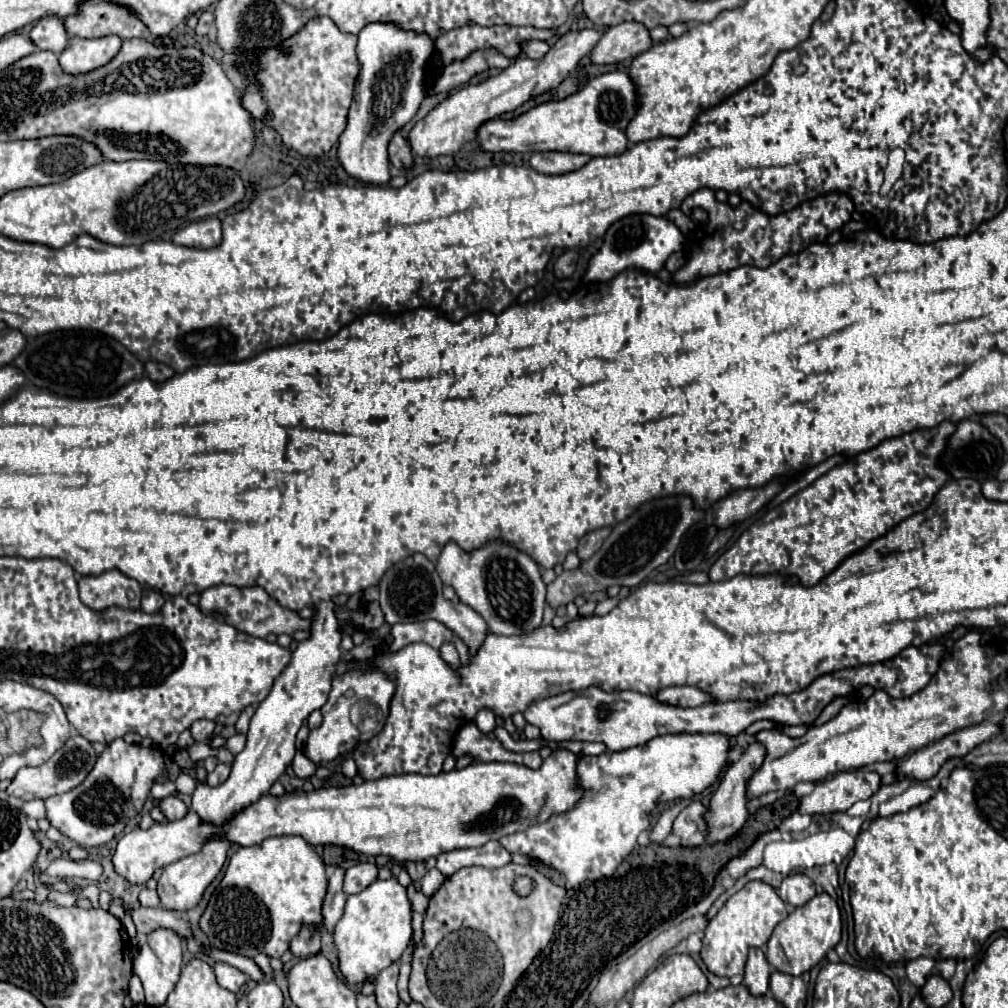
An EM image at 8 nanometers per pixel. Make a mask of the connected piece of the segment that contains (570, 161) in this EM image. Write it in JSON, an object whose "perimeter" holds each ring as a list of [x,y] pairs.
{"perimeter":[[[534,152],[530,158],[530,166],[542,174],[566,174],[582,168],[588,162],[590,156],[570,152]]]}

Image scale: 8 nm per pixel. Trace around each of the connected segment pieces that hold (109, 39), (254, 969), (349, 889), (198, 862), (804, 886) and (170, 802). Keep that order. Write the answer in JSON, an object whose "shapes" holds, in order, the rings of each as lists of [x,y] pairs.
{"shapes":[[[[74,36],[60,54],[60,66],[68,74],[86,74],[110,62],[120,50],[120,46],[122,40],[118,36],[104,36],[98,40]]],[[[210,946],[210,950],[208,950],[208,956],[212,958],[212,960],[220,960],[220,962],[226,962],[226,964],[230,964],[230,966],[234,966],[234,968],[238,968],[240,972],[244,972],[248,978],[252,978],[254,982],[262,982],[264,980],[264,976],[262,976],[262,970],[254,964],[254,960],[252,958],[246,958],[246,956],[238,956],[238,954],[232,954],[232,952],[226,952],[226,950],[218,950],[218,948],[214,948],[214,946]]],[[[358,862],[352,868],[346,870],[346,880],[344,880],[344,892],[356,894],[368,888],[374,880],[378,880],[378,866],[374,862]]],[[[210,840],[198,854],[192,854],[174,864],[168,864],[162,872],[162,876],[158,880],[158,888],[156,888],[162,906],[168,910],[190,910],[190,908],[198,906],[206,888],[212,884],[212,880],[222,870],[228,848],[230,848],[230,842],[226,842],[226,840]]],[[[792,874],[784,878],[778,896],[792,906],[804,906],[812,896],[816,896],[814,882],[804,874]]],[[[178,796],[162,798],[160,804],[158,804],[158,808],[162,810],[162,814],[164,814],[168,820],[178,820],[178,818],[182,818],[182,816],[188,812],[186,804],[184,804]]]]}

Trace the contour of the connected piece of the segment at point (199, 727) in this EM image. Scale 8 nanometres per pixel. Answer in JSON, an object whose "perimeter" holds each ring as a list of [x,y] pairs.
{"perimeter":[[[196,720],[192,726],[190,726],[190,732],[192,732],[192,738],[196,742],[204,742],[208,736],[212,736],[216,724],[212,720]]]}

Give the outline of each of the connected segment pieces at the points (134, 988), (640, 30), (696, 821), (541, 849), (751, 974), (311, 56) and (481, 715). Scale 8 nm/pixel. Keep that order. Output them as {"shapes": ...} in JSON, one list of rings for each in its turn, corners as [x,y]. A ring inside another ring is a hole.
{"shapes":[[[[132,974],[132,978],[130,978],[130,990],[128,990],[128,994],[130,994],[130,998],[134,1000],[134,1004],[144,1002],[144,990],[142,990],[142,982],[138,980],[138,976],[136,976],[136,974]]],[[[624,22],[602,34],[590,52],[592,64],[616,64],[646,52],[652,46],[648,30],[638,22]]],[[[692,802],[680,812],[674,822],[672,834],[682,838],[682,846],[700,846],[706,842],[706,806]]],[[[684,732],[656,736],[648,744],[624,752],[582,756],[578,760],[578,776],[584,798],[578,806],[524,832],[504,836],[500,844],[508,852],[526,854],[558,870],[566,878],[566,888],[574,888],[584,880],[608,878],[630,854],[638,834],[648,830],[644,826],[656,804],[702,794],[718,782],[722,770],[728,766],[728,750],[730,742],[724,734]]],[[[750,948],[748,962],[746,962],[746,974],[744,974],[744,986],[754,994],[762,996],[768,992],[768,980],[770,980],[770,964],[760,948]]],[[[316,16],[304,24],[294,36],[286,38],[280,46],[264,48],[260,50],[250,64],[238,66],[242,82],[244,82],[244,94],[242,94],[242,106],[256,118],[262,120],[268,128],[280,134],[282,142],[304,154],[304,156],[322,156],[326,154],[340,138],[340,134],[346,128],[346,116],[352,102],[354,92],[354,80],[358,78],[358,58],[356,58],[356,36],[344,34],[338,30],[338,26],[326,18]],[[266,114],[272,114],[272,118],[266,118]]],[[[482,708],[482,710],[478,712],[478,716],[476,716],[476,726],[478,726],[484,734],[492,732],[494,726],[496,726],[496,714],[494,714],[494,710]]]]}

